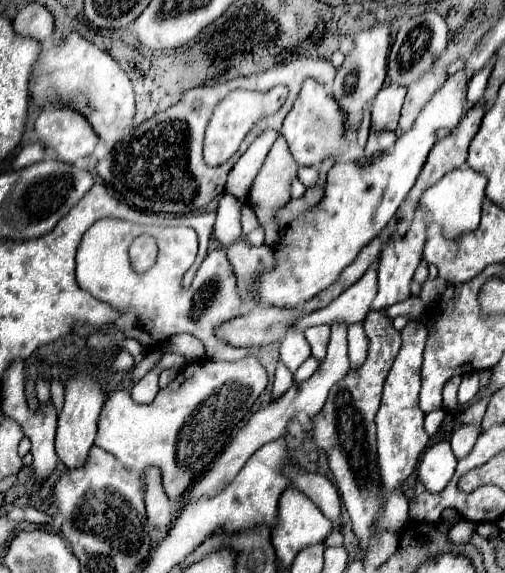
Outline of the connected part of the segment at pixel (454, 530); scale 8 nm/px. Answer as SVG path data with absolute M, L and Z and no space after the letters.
M461 520L461 522L457 522L455 526L449 528L449 540L453 544L465 544L465 542L469 542L473 530L475 530L475 524L473 522Z

